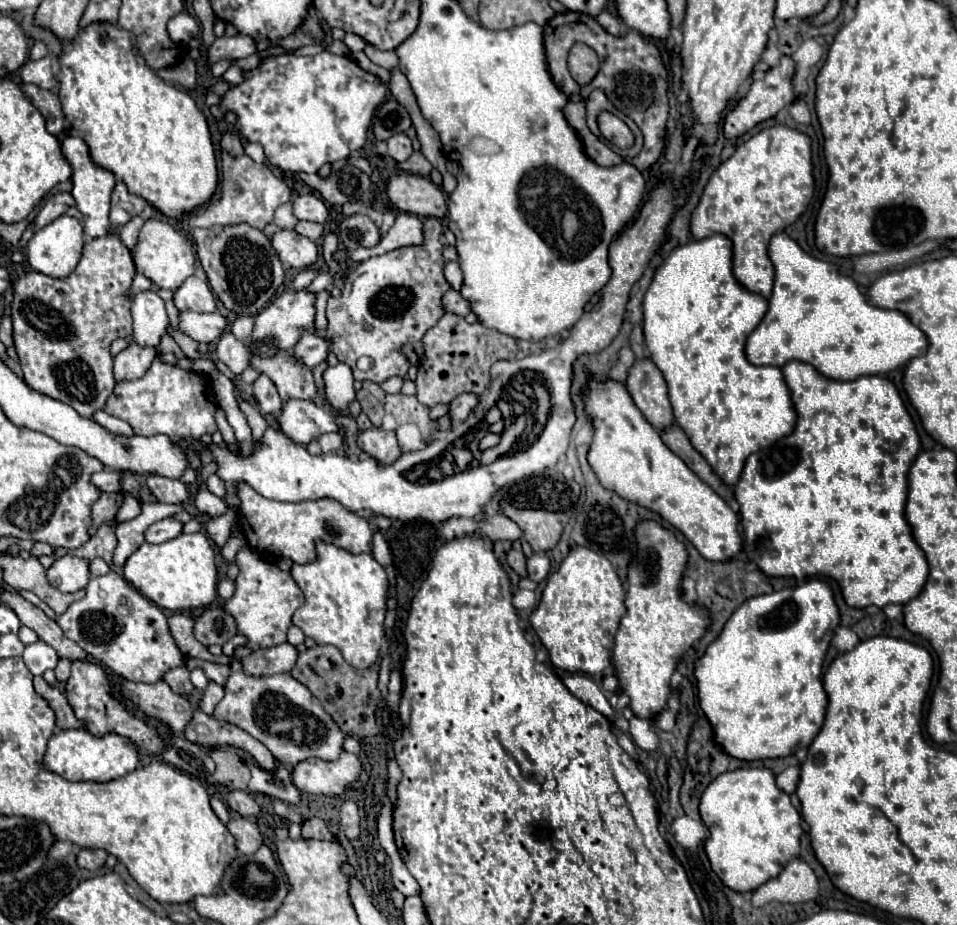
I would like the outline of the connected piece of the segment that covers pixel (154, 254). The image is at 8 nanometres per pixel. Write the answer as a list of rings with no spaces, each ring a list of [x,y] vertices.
[[[157,219],[147,220],[139,232],[139,240],[131,250],[131,254],[137,272],[153,280],[159,288],[177,290],[185,282],[185,278],[193,274],[195,254],[191,242],[167,222],[159,222]]]

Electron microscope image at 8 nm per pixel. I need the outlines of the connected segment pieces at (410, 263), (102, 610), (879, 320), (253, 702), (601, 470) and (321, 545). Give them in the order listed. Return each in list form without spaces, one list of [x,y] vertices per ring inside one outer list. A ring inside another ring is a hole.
[[[427,218],[423,224],[425,242],[421,246],[397,248],[361,262],[345,278],[341,296],[327,300],[329,328],[323,332],[323,338],[331,344],[339,362],[351,366],[355,380],[383,382],[391,376],[403,378],[409,370],[409,362],[399,352],[401,346],[413,344],[415,352],[421,354],[421,338],[445,314],[441,296],[449,290],[449,284],[443,278],[445,260],[441,256],[443,244],[439,240],[443,226],[437,218]],[[363,322],[371,322],[373,332],[365,332]],[[361,356],[371,358],[371,368],[367,372],[357,368]]]
[[[113,570],[105,576],[93,576],[85,592],[85,598],[73,602],[67,612],[57,618],[57,624],[65,636],[77,642],[87,654],[133,682],[155,682],[161,680],[169,668],[183,666],[185,656],[175,644],[165,612],[141,596],[123,576]]]
[[[777,232],[769,242],[769,258],[775,266],[775,284],[769,298],[769,310],[761,324],[749,334],[745,354],[753,366],[783,366],[789,360],[813,364],[813,368],[831,380],[855,380],[867,374],[891,372],[911,358],[925,354],[925,334],[909,322],[909,318],[895,310],[881,310],[867,304],[867,298],[859,292],[857,284],[837,272],[829,262],[821,262],[805,254],[797,242]]]
[[[231,664],[231,668],[233,672],[225,684],[225,696],[211,714],[215,720],[243,728],[263,742],[277,762],[287,766],[295,766],[307,758],[339,758],[345,734],[303,684],[295,678],[251,678],[241,672],[241,664]]]
[[[601,388],[585,390],[583,402],[585,414],[593,424],[587,462],[603,488],[619,494],[627,502],[657,512],[707,560],[727,560],[741,550],[737,514],[663,444],[659,430],[643,418],[623,388],[613,388],[613,392]]]
[[[317,540],[315,560],[309,564],[293,564],[291,576],[305,594],[305,604],[295,610],[293,624],[303,630],[305,636],[313,638],[319,646],[335,646],[353,668],[369,668],[377,656],[383,642],[383,618],[385,618],[385,600],[387,600],[387,574],[383,566],[371,554],[351,554],[345,548]]]

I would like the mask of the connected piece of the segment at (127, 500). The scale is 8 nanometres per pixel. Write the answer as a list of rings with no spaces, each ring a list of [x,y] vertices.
[[[127,494],[127,496],[123,498],[123,504],[121,504],[119,512],[117,512],[117,522],[133,520],[133,518],[139,516],[139,512],[141,512],[141,504],[139,504],[139,500],[133,498],[131,494]]]

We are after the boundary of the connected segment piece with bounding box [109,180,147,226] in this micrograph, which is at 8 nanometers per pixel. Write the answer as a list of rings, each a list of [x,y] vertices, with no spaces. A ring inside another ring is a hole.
[[[117,180],[115,184],[115,190],[111,194],[111,214],[109,214],[109,220],[113,226],[123,226],[127,224],[133,216],[141,214],[143,208],[145,208],[145,200],[135,196],[135,194],[129,194],[125,184],[121,180]]]

